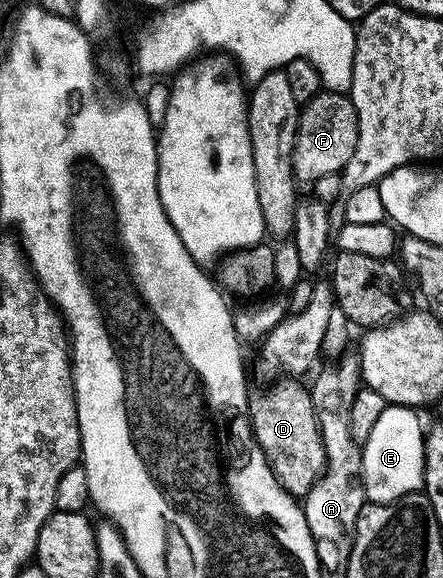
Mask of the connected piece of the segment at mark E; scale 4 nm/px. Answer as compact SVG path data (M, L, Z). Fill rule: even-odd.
M388 406L373 425L373 434L361 445L363 454L363 490L373 504L388 504L424 487L424 425L419 425L418 411L407 406Z

